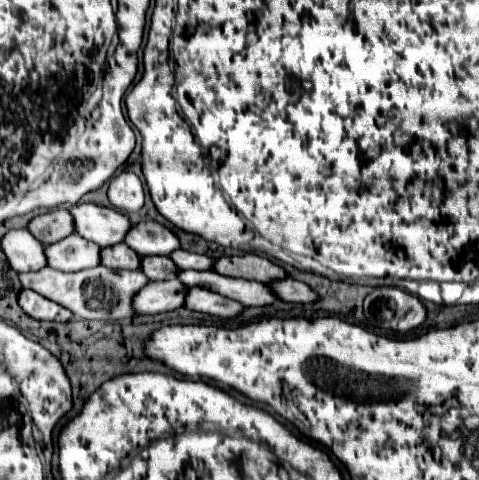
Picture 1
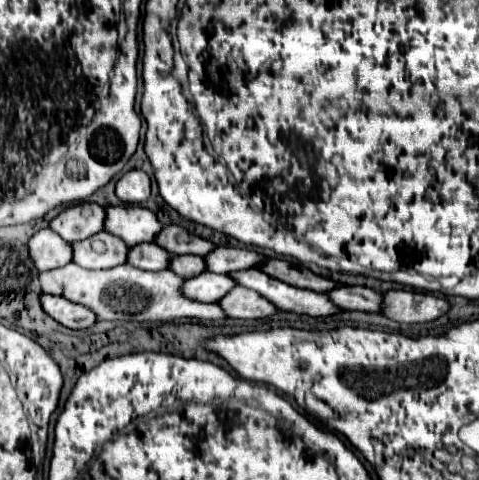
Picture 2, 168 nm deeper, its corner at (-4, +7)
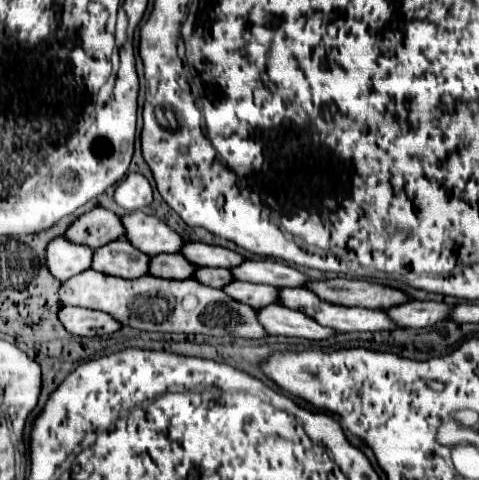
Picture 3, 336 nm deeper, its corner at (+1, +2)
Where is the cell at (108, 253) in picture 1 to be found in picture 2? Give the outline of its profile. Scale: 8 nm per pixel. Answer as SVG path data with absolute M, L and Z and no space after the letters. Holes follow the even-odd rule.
M155 243L135 245L129 251L129 265L145 269L145 271L163 271L163 269L169 269L169 261L171 259L173 259L173 255L169 255L169 251L161 249Z

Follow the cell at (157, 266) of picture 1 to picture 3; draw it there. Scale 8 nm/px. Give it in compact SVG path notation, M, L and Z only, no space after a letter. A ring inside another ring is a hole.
M198 266L196 272L194 272L194 280L202 282L206 286L212 286L212 288L222 288L228 282L232 282L234 278L232 278L230 270L226 270L226 268L204 268L204 266Z

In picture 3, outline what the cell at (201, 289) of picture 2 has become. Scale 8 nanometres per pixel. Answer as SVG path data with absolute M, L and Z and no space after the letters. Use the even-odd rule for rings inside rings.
M232 280L228 286L222 288L222 292L236 302L260 308L266 304L274 304L278 300L274 286L264 286L264 284L250 284L250 282L240 282Z

